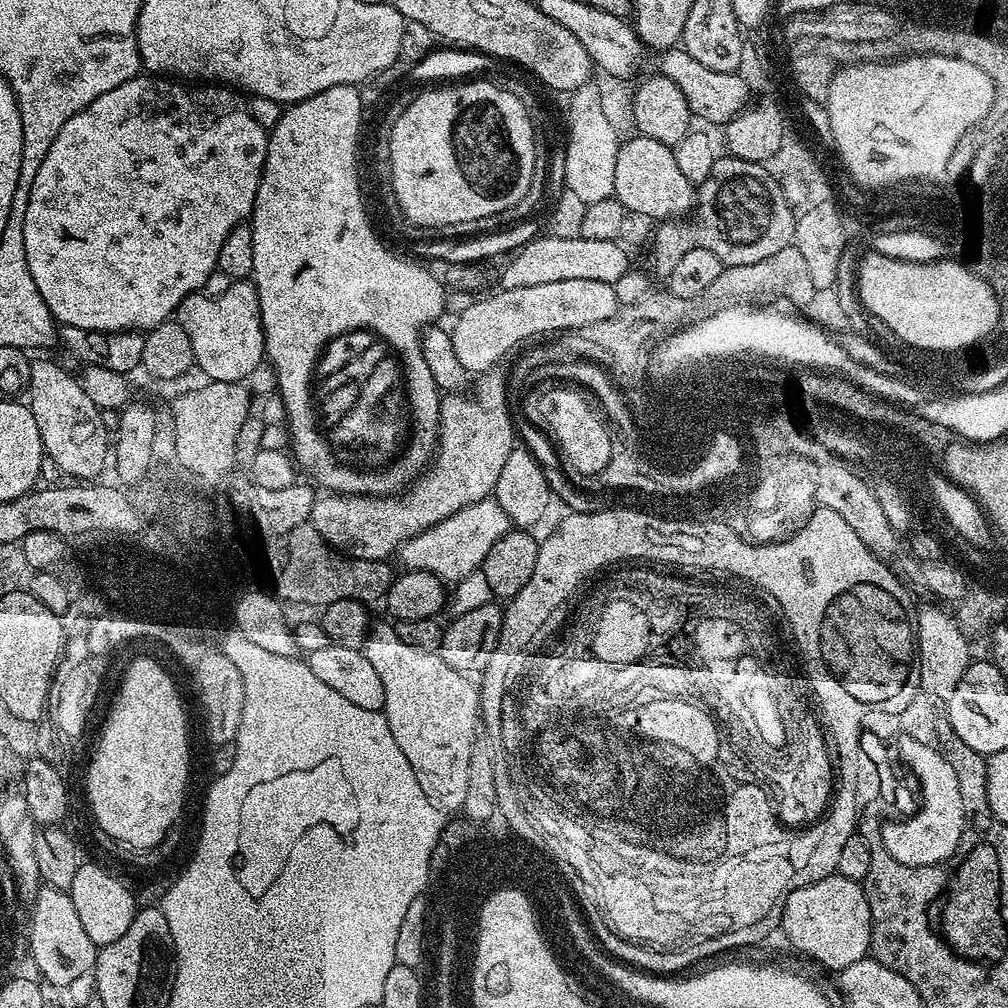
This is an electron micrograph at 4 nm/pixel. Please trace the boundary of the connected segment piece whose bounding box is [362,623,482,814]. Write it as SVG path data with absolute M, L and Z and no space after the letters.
M373 623L362 651L366 658L370 658L370 666L374 666L378 678L382 678L382 686L386 690L384 717L390 726L390 734L394 734L394 742L398 742L398 750L406 754L406 762L410 762L418 778L418 786L422 786L422 794L426 794L426 798L445 813L451 814L455 808L456 811L463 809L466 786L470 782L470 750L482 724L477 685L471 684L465 673L446 666L436 652L423 652L420 648L406 646L391 623Z

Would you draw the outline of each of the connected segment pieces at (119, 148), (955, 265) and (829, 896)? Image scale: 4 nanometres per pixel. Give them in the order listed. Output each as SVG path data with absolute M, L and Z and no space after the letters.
M141 74L122 82L122 86L114 86L114 90L106 90L102 98L94 98L90 106L86 106L62 130L58 130L58 138L54 138L54 146L46 150L46 158L42 158L42 166L38 166L38 174L34 174L34 186L30 190L30 202L26 206L26 218L22 226L22 238L26 238L26 266L30 266L30 278L34 278L34 286L38 286L38 294L42 294L42 302L52 312L53 318L64 326L78 326L82 330L91 332L143 332L148 333L152 328L156 328L162 322L173 319L174 313L179 308L186 297L194 292L201 291L204 283L211 278L212 272L217 271L218 250L222 248L222 242L226 240L226 234L234 230L234 226L245 223L252 215L254 198L258 194L258 186L262 178L262 170L266 162L266 150L268 149L268 132L254 122L254 114L250 114L248 100L243 95L237 94L231 87L221 86L216 82L181 82L176 78L165 78L160 74Z
M873 250L865 251L864 254L865 256L859 257L858 271L855 273L855 286L861 305L867 311L869 308L889 328L889 333L893 337L907 337L907 340L913 343L913 349L919 345L925 345L927 348L949 348L966 344L966 341L987 332L993 319L997 317L994 294L990 294L989 287L985 283L980 283L973 269L959 264L961 262L959 259L939 259L920 263L886 257Z
M839 874L827 876L818 882L794 890L794 894L790 894L790 898L782 901L782 907L784 910L782 933L784 932L785 938L802 955L817 960L822 967L841 970L869 955L872 942L872 915L863 887L857 881Z

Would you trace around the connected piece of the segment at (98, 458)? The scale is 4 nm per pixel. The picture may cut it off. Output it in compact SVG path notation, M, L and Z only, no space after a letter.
M35 357L30 370L30 382L26 393L26 400L37 423L39 437L42 438L43 448L47 459L52 461L66 474L74 476L76 480L94 480L107 467L110 456L110 432L102 418L103 411L94 405L87 397L79 379L72 376L60 365L46 358Z

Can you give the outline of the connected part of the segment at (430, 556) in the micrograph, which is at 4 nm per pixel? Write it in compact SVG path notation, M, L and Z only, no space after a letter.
M496 499L479 500L410 538L401 546L398 560L404 563L405 569L429 572L445 582L459 582L481 567L487 552L509 529L509 518Z

